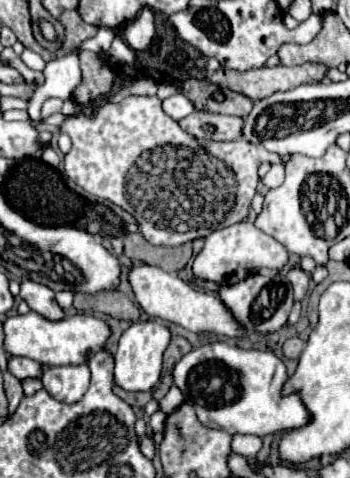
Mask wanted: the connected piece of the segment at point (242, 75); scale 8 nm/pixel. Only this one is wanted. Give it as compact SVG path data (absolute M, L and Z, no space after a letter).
M304 63L296 67L276 65L276 67L262 67L250 71L218 69L210 77L210 81L220 87L228 87L236 93L242 93L252 101L258 101L274 95L276 91L288 91L302 83L318 83L326 79L326 73L328 67L324 67L322 63Z

